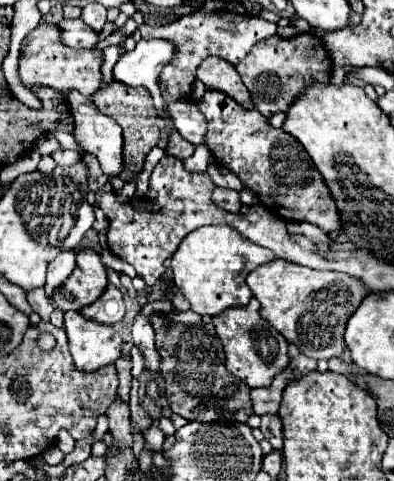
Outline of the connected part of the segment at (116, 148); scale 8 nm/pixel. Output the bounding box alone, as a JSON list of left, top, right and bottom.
[66,92,122,176]

